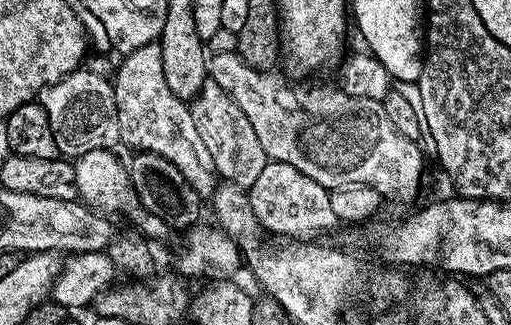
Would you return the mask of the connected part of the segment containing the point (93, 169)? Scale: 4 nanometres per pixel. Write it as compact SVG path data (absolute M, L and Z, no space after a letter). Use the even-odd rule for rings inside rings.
M104 148L102 150L90 150L75 158L73 167L75 169L75 187L79 200L85 206L106 215L120 213L124 215L135 227L133 227L144 238L155 241L164 241L172 235L172 229L166 225L160 217L144 209L138 201L137 191L133 187L124 161L120 161L113 150Z

